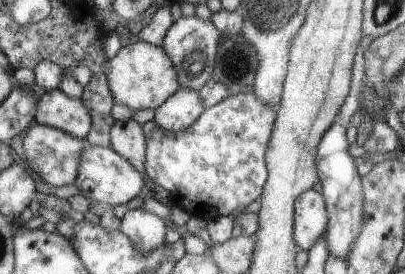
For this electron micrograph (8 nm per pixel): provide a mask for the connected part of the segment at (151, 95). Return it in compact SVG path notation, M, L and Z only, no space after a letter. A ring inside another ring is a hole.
M143 40L123 46L117 54L109 58L107 70L109 90L117 104L129 106L131 110L157 109L177 90L180 89L179 72L172 60L165 54L162 46L153 45Z

